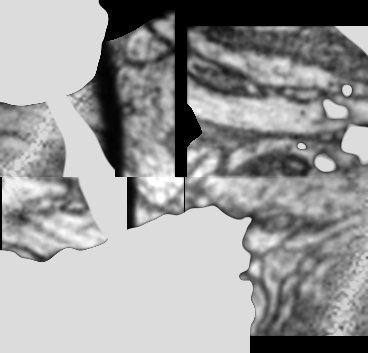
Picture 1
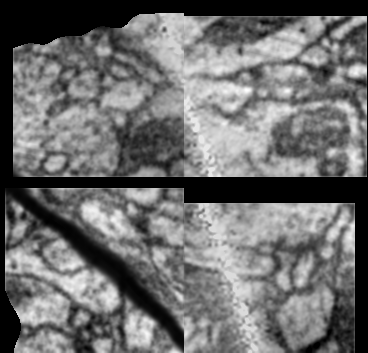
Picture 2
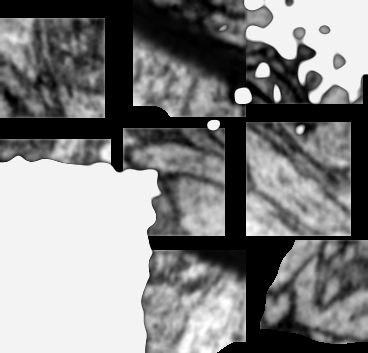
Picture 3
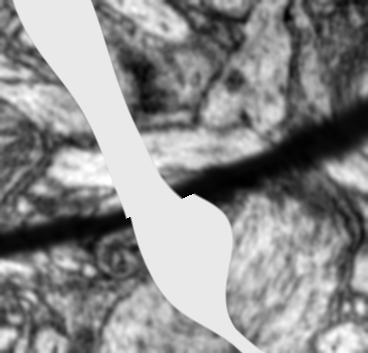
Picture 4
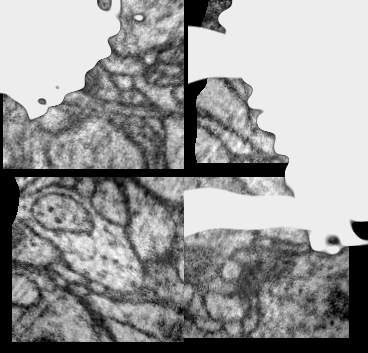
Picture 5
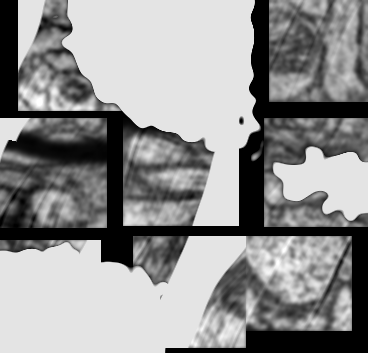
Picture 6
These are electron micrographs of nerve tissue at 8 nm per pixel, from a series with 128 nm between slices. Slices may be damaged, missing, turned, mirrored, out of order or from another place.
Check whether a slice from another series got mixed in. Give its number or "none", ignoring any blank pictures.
6

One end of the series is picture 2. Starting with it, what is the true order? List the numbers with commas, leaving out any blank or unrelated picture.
2, 1, 5, 3, 4

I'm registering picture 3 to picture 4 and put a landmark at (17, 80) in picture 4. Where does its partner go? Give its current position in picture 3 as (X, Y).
(182, 174)

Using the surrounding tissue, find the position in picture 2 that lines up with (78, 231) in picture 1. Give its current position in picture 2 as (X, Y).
(111, 227)

